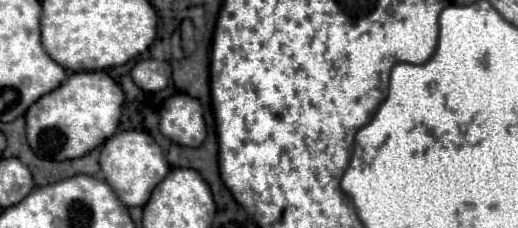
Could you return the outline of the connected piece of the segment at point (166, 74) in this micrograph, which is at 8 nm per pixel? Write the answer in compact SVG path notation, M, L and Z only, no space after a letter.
M143 59L135 63L135 67L131 69L131 77L139 89L147 93L157 93L167 87L171 79L171 67L165 61Z

